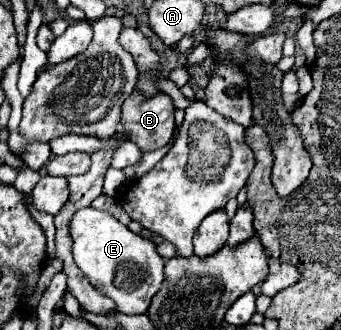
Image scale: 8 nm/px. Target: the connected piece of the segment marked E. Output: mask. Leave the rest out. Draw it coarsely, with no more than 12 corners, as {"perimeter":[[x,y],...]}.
{"perimeter":[[111,214],[69,222],[79,270],[123,314],[163,282],[155,244]]}

